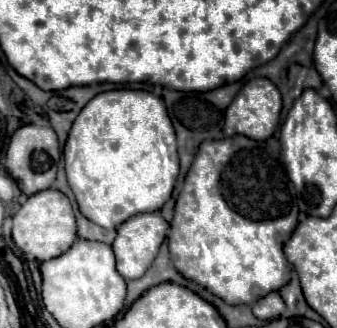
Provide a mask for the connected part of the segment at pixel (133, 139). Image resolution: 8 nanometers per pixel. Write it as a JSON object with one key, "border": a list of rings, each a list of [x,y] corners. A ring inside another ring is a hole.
{"border":[[[113,89],[95,95],[73,121],[63,157],[79,211],[105,229],[115,229],[137,213],[159,211],[171,197],[179,175],[177,139],[165,103],[143,89]]]}

